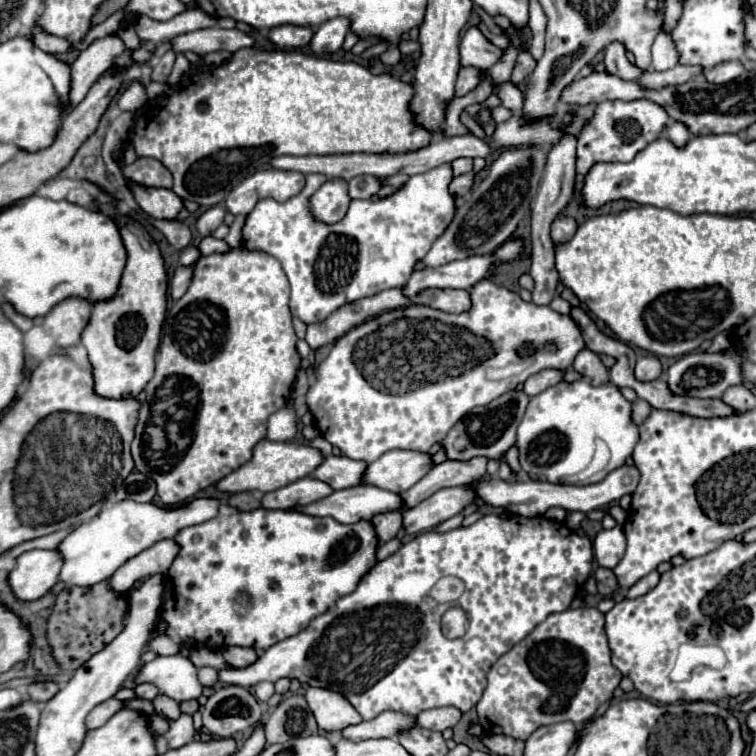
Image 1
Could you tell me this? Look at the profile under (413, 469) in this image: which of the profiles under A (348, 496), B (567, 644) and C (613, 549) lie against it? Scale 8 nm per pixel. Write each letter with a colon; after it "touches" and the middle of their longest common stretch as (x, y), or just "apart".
A: touches (382, 488)
B: apart
C: apart

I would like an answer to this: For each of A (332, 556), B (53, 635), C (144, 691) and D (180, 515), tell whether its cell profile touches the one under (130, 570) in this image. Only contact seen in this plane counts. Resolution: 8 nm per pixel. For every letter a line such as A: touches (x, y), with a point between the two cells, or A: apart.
A: touches (174, 555)
B: touches (115, 591)
C: apart
D: touches (137, 555)

